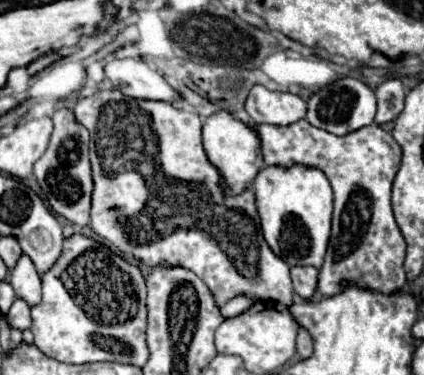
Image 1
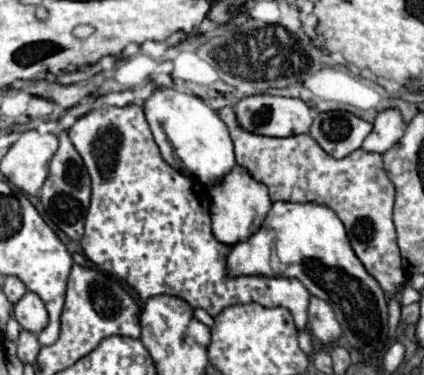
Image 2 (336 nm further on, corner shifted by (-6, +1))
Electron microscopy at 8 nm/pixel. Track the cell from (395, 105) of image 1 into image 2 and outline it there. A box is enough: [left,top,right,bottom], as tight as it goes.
[361,108,405,154]

